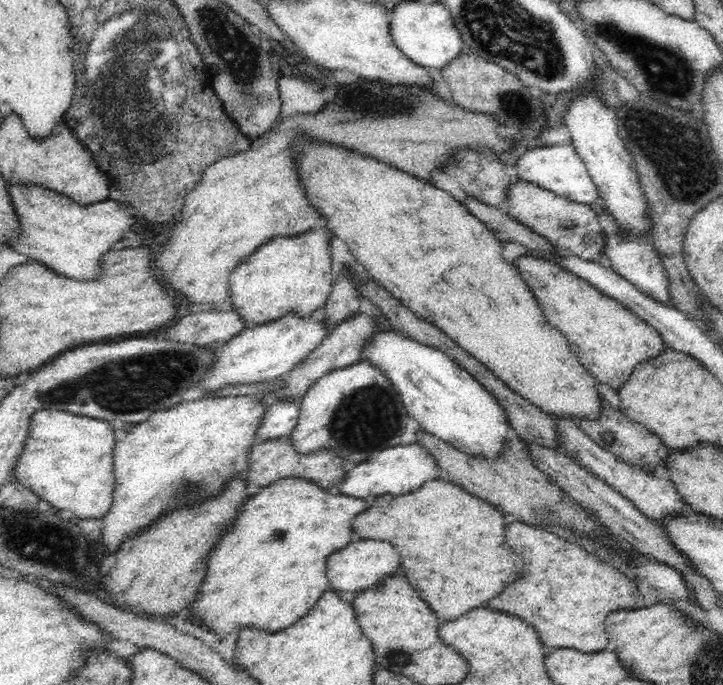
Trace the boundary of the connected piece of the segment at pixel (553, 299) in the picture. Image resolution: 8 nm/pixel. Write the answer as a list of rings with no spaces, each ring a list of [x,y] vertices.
[[[526,254],[513,264],[532,289],[546,320],[566,337],[574,356],[598,383],[620,390],[635,366],[666,347],[660,333],[645,320],[560,263]]]

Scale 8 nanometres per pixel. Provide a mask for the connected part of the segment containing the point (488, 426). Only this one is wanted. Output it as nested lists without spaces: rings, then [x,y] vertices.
[[[386,330],[380,334],[374,331],[363,344],[362,356],[392,382],[406,412],[421,430],[469,454],[488,457],[493,457],[501,442],[508,438],[511,424],[496,397],[441,350],[428,348],[425,343],[416,344],[416,339]]]

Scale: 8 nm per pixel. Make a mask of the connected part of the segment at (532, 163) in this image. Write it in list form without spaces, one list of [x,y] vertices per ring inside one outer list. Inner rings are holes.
[[[572,144],[544,146],[544,148],[528,150],[516,162],[516,175],[522,179],[537,183],[538,186],[545,187],[546,190],[552,190],[554,194],[568,198],[572,202],[590,205],[600,198],[596,183],[593,182],[593,178],[586,169],[584,162],[582,162],[581,158],[578,158],[575,146]]]

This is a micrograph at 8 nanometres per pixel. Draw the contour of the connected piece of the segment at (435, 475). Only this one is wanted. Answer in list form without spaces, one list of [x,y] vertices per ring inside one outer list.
[[[415,443],[398,445],[386,450],[376,451],[358,466],[348,468],[336,491],[348,497],[364,499],[367,496],[379,496],[380,494],[406,494],[408,490],[416,490],[430,479],[438,479],[443,476],[436,460],[430,453]]]

